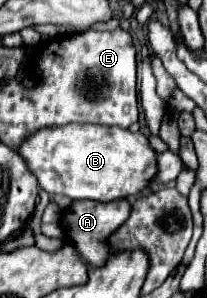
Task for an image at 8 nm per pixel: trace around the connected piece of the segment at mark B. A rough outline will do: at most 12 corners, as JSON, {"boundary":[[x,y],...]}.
{"boundary":[[42,127],[18,147],[48,195],[112,201],[146,189],[146,135]]}

